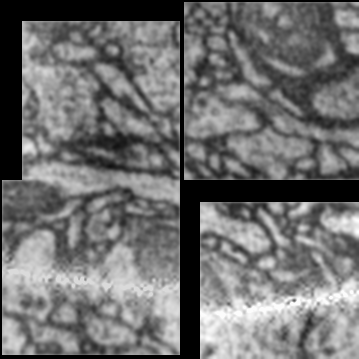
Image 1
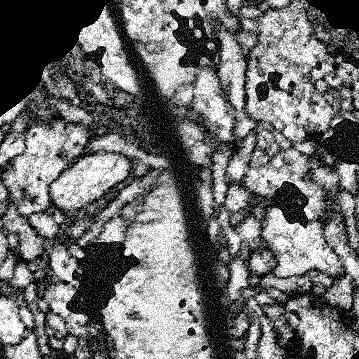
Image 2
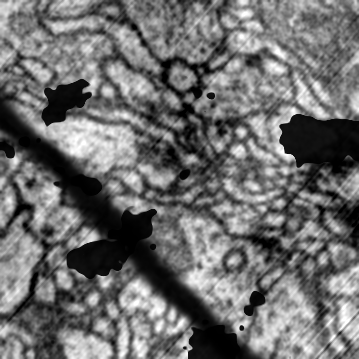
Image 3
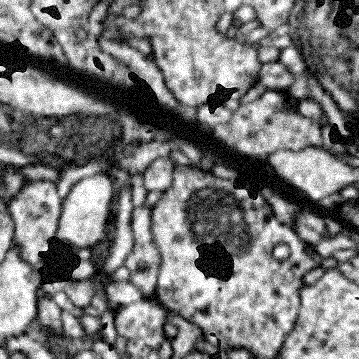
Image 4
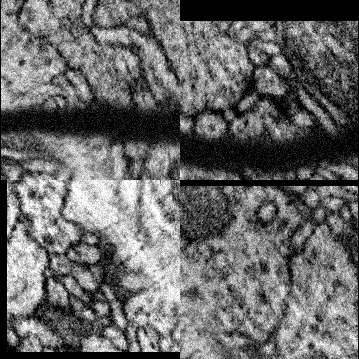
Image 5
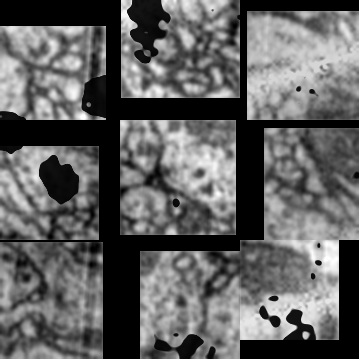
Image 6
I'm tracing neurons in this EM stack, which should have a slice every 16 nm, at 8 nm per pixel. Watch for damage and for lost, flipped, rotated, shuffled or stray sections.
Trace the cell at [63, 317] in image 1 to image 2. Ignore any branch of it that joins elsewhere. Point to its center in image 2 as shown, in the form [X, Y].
[43, 224]

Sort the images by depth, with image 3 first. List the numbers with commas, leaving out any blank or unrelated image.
3, 5, 4, 6, 2, 1

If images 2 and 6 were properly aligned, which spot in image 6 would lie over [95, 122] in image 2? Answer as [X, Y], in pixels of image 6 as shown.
[247, 289]

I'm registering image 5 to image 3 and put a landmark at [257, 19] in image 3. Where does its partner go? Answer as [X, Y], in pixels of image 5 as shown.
[283, 57]

